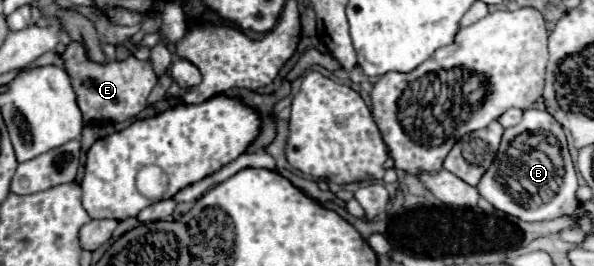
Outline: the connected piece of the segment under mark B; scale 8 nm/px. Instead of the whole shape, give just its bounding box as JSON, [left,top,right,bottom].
[478,109,578,221]

